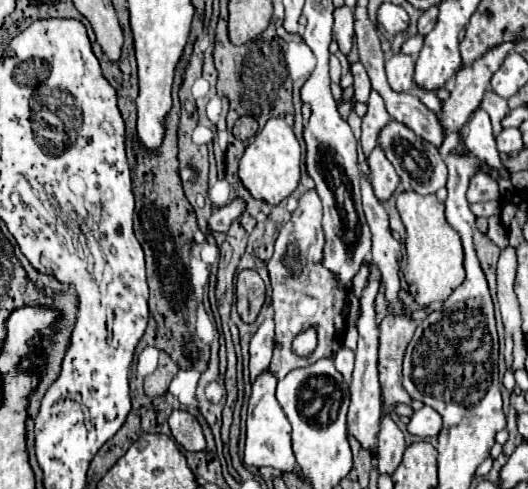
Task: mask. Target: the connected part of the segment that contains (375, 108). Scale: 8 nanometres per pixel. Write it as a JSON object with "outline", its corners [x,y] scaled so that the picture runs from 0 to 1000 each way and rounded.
{"outline":[[[703,184],[699,209],[695,209],[695,233],[688,237],[688,278],[684,278],[684,299],[688,299],[691,319],[699,319],[699,311],[714,299],[718,266],[737,245],[741,245],[741,237],[733,233],[733,221],[729,221],[722,192],[710,192],[710,184]]]}

